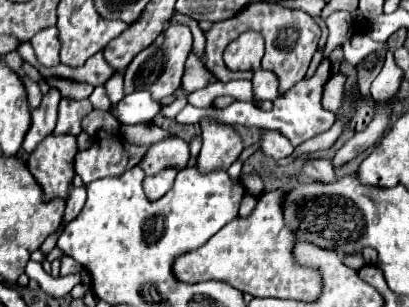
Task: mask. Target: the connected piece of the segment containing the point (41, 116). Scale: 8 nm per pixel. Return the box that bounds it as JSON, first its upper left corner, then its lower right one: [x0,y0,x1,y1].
[23,88,61,152]

